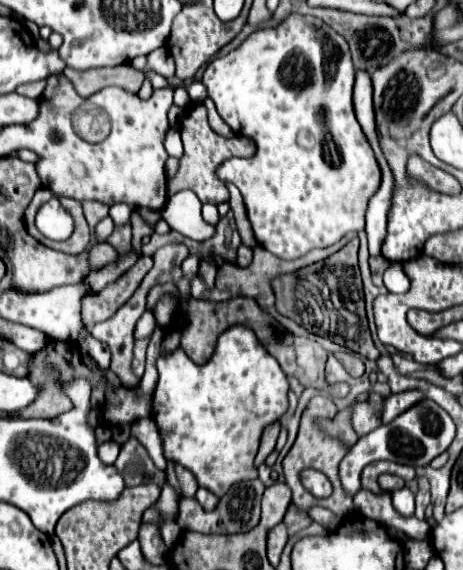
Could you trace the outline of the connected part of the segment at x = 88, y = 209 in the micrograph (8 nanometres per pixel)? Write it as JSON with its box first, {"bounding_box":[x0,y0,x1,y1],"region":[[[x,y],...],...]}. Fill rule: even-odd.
{"bounding_box":[82,201,110,246],"region":[[[83,201],[82,208],[84,216],[91,229],[91,246],[98,244],[96,241],[95,227],[96,223],[108,215],[110,207],[104,205],[104,203],[98,203],[98,201]]]}

